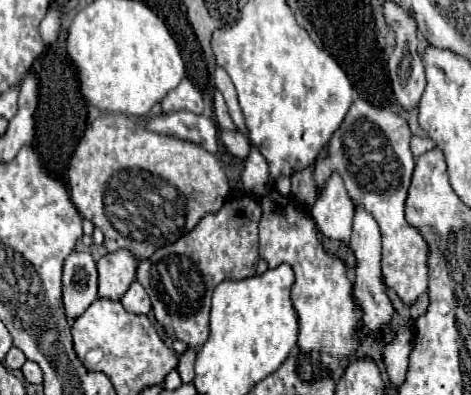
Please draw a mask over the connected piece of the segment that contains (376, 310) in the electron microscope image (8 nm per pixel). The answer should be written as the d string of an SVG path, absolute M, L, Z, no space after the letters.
M356 207L350 247L358 259L358 269L356 269L356 279L354 279L354 297L358 299L362 311L364 311L364 333L374 333L376 329L384 327L390 321L394 307L384 293L384 283L382 283L382 273L380 273L380 231L378 231L378 223L364 207Z

